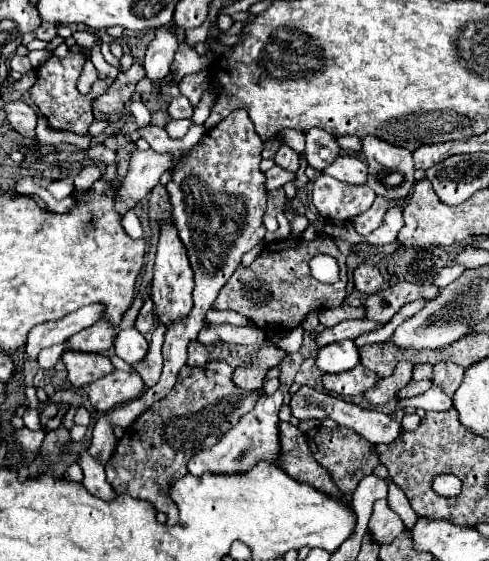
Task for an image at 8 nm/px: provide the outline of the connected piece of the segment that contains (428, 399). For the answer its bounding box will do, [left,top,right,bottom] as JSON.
[394,387,453,413]

